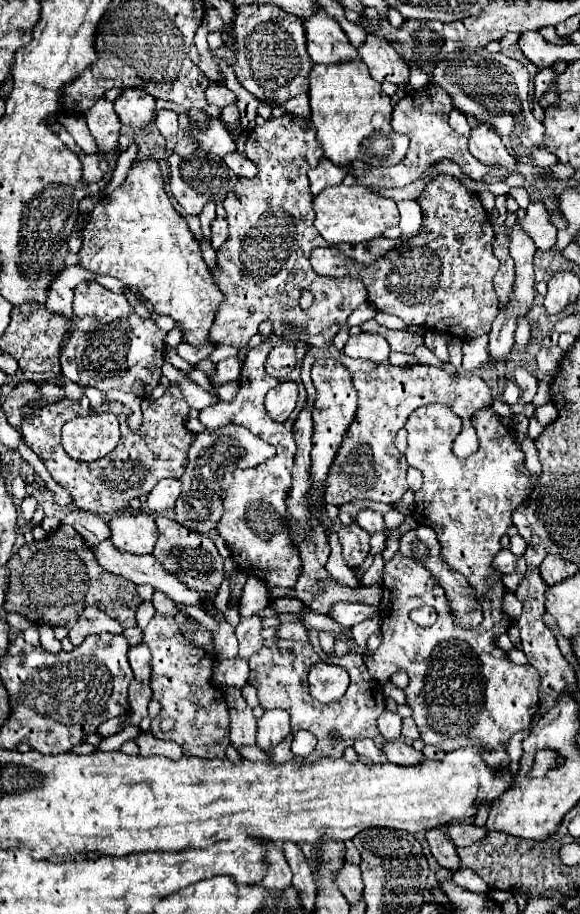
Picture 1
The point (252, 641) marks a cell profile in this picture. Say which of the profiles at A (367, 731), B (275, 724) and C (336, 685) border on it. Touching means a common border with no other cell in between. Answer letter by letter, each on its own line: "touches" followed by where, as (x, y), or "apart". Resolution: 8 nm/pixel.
A: touches (255, 653)
B: apart
C: apart

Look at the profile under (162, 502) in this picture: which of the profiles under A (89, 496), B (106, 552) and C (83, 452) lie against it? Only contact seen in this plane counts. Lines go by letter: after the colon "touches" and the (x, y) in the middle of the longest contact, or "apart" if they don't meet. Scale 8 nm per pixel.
A: touches (159, 481)
B: apart
C: apart

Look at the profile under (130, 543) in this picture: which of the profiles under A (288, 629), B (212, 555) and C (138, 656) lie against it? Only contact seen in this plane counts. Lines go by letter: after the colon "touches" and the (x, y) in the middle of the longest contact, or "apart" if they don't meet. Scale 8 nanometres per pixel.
A: apart
B: touches (158, 532)
C: apart

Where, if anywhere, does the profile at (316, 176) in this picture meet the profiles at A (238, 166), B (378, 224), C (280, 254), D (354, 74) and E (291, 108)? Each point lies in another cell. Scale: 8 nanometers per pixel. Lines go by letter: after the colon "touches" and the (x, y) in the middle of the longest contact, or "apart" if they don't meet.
A: apart
B: touches (327, 187)
C: touches (308, 176)
D: touches (334, 163)
E: apart

